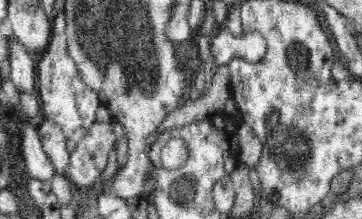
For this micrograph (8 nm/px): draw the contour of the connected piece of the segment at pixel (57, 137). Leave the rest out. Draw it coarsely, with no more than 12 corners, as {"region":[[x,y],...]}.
{"region":[[37,127],[55,173],[68,178],[70,152],[60,127]]}

